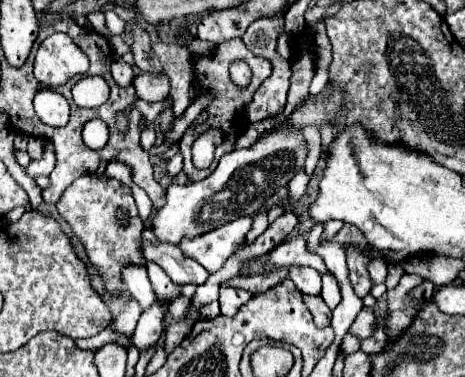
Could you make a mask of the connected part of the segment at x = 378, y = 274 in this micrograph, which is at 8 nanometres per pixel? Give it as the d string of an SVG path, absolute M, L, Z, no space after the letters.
M380 258L370 260L370 264L368 264L368 272L370 272L374 284L382 284L384 278L386 278L386 262L380 260Z

